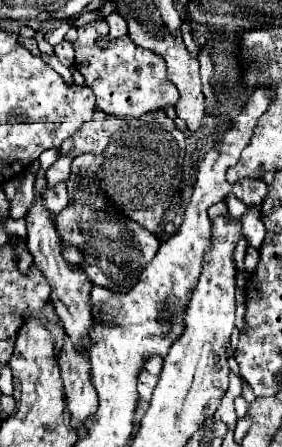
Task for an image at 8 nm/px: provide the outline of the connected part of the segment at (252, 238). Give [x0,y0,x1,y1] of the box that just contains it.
[242,206,266,249]

